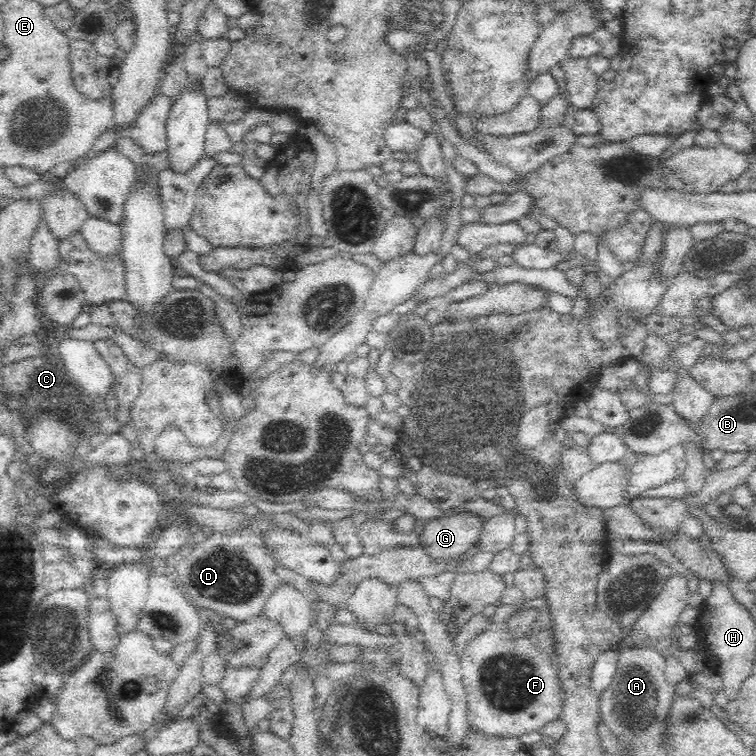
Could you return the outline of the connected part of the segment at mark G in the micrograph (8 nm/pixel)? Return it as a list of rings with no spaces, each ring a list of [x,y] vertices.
[[[450,511],[440,518],[427,520],[420,534],[420,546],[438,559],[456,559],[479,542],[484,519],[474,511]]]

